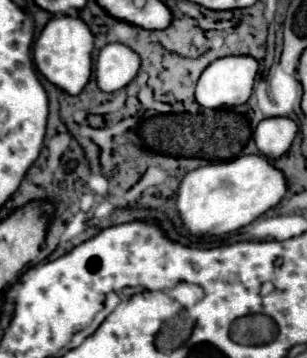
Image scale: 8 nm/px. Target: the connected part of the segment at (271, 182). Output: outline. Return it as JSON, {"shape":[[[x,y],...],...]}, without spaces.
{"shape":[[[240,156],[188,172],[178,188],[176,210],[184,228],[194,236],[220,236],[250,224],[286,194],[286,178],[264,156]]]}

